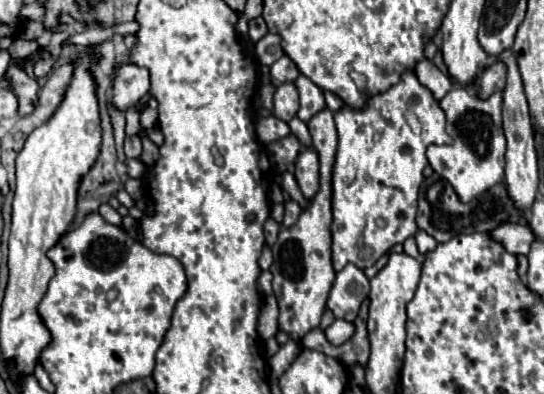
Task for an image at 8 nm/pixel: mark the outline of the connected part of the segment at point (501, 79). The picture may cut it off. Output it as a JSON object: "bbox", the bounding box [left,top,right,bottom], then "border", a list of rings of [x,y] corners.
{"bbox":[479,60,507,98],"border":[[[497,60],[491,66],[487,66],[483,70],[483,74],[481,74],[481,90],[479,90],[479,96],[481,98],[487,98],[493,92],[501,92],[505,88],[505,78],[507,78],[507,66],[501,60]]]}

